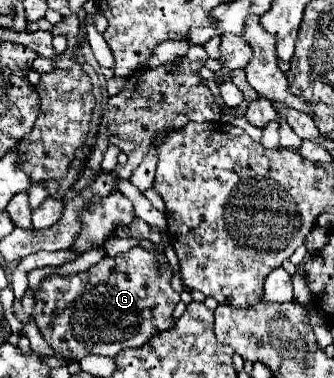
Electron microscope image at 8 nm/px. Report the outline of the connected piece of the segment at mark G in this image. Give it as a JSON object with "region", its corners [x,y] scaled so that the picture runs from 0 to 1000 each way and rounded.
{"region":[[[461,646],[461,661],[401,651],[371,672],[305,683],[287,704],[263,709],[257,720],[228,720],[204,730],[156,725],[132,735],[102,778],[108,804],[96,820],[96,841],[126,894],[162,926],[168,947],[186,947],[198,958],[210,952],[234,958],[257,937],[341,947],[353,931],[377,921],[419,921],[461,884],[521,868],[527,852],[515,841],[515,825],[539,799],[539,778],[509,757],[509,735],[515,735],[515,709],[491,677],[485,646]]]}

